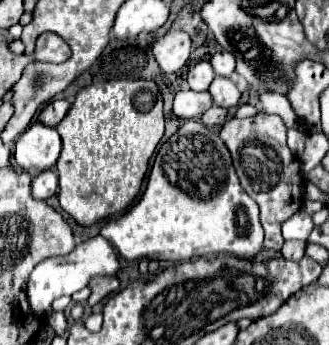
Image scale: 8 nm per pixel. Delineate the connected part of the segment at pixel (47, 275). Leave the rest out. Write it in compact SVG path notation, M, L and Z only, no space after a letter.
M101 236L89 238L87 242L77 244L71 254L47 258L33 268L33 272L29 274L29 280L27 280L29 306L37 316L47 320L49 314L51 314L53 300L57 300L59 296L71 296L71 294L79 292L81 288L85 288L91 278L111 276L117 270L119 270L119 260L117 260L115 250L109 246L109 242L105 242L105 238L101 238Z

